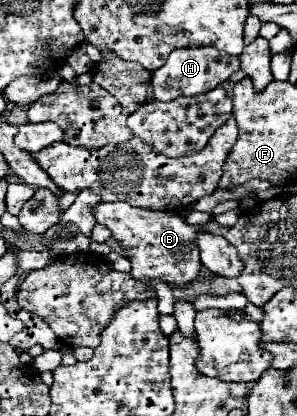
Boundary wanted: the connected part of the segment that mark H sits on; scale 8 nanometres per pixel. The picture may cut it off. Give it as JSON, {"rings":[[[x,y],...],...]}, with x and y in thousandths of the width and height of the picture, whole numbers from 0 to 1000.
{"rings":[[[593,115],[572,125],[552,159],[539,159],[512,178],[512,216],[525,240],[572,245],[599,231],[653,231],[687,226],[734,207],[741,197],[768,192],[795,168],[808,163],[808,144],[795,135],[774,135],[747,120],[721,115]]]}

